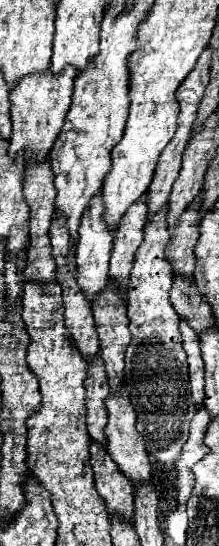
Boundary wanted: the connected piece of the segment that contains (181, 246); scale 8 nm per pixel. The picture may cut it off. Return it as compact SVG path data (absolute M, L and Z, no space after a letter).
M200 193L196 195L196 199L192 201L192 205L188 205L188 209L184 209L184 213L180 215L180 221L176 223L176 229L172 231L172 239L166 247L168 259L172 263L172 267L182 273L186 279L192 279L194 273L194 245L200 237L200 213L196 213L196 209L200 209Z

